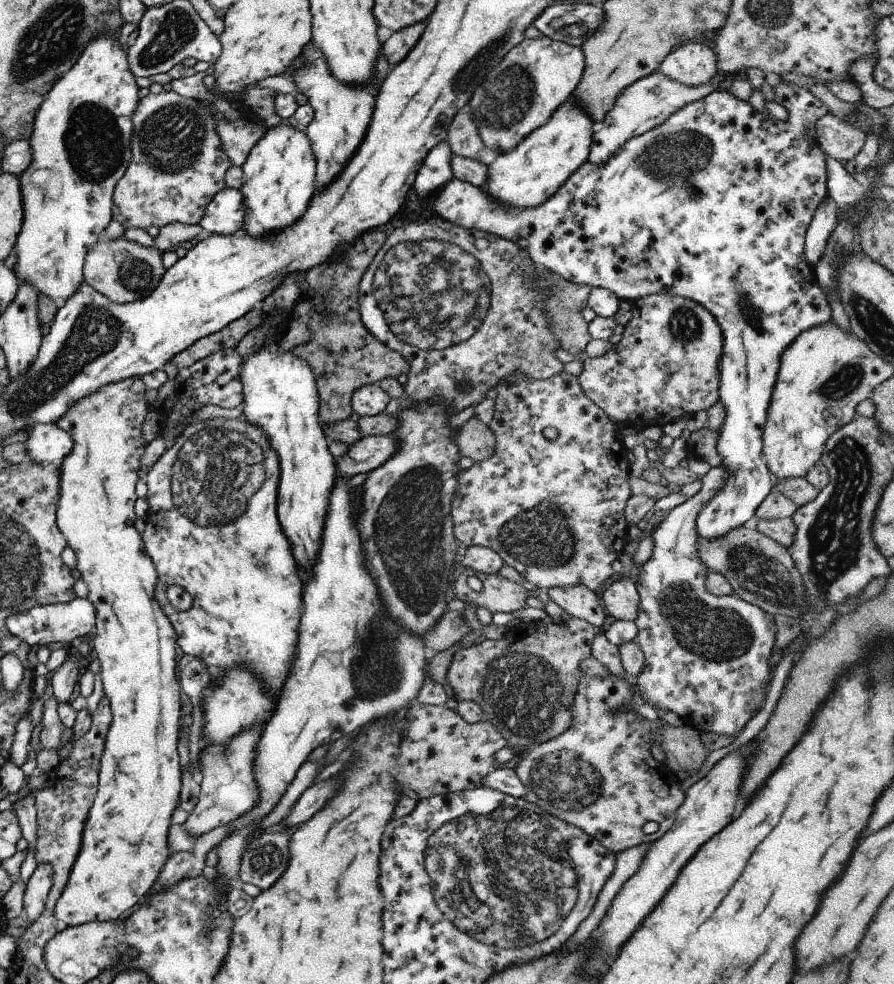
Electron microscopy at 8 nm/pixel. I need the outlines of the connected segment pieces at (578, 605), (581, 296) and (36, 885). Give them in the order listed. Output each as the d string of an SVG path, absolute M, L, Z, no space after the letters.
M583 585L553 587L546 592L548 598L569 616L584 620L596 629L601 629L607 614L598 594Z
M539 265L534 266L532 275L534 276L532 282L534 290L538 293L548 291L542 298L542 314L547 321L552 337L558 341L559 348L566 350L569 354L573 354L573 356L581 354L585 344L592 340L587 330L588 323L585 323L581 317L581 310L586 306L590 286L569 282Z
M39 863L27 880L22 894L23 916L27 920L35 921L41 914L51 885L51 865Z

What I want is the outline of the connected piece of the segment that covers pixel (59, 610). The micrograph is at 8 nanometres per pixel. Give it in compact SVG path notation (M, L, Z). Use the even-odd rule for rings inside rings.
M71 599L66 603L31 607L23 613L9 614L5 626L9 633L29 646L66 646L75 638L85 638L93 633L95 611L89 599Z

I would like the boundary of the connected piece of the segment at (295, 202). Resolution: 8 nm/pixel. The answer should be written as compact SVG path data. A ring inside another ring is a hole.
M292 121L267 128L246 154L240 169L243 177L240 193L246 212L241 230L250 237L276 233L298 221L316 190L315 159L309 139Z

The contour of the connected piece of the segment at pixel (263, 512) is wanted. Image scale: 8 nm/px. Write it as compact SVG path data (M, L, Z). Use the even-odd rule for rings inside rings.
M214 417L211 420L206 420L207 424L209 421L215 422L215 426L221 426L221 428L227 428L227 430L236 430L237 432L242 432L261 448L262 450L262 465L265 473L265 480L261 483L261 486L254 492L246 501L246 509L243 511L240 517L237 517L233 522L225 523L223 526L213 526L209 525L207 527L200 527L191 522L188 518L182 517L181 514L177 512L177 509L172 505L171 502L171 492L169 492L169 468L173 464L173 458L175 458L175 452L179 450L183 441L187 438L185 436L185 431L187 428L181 430L181 434L177 435L173 442L158 456L155 458L154 463L147 469L146 473L146 493L143 498L146 499L148 504L147 514L145 514L144 521L144 531L140 534L142 538L142 543L144 546L144 551L147 556L151 559L156 570L157 582L155 587L154 597L165 613L167 620L169 620L170 625L173 627L176 643L179 648L181 648L183 654L191 654L191 656L197 656L202 662L205 663L208 673L210 675L211 684L215 684L216 680L227 670L232 669L235 665L241 665L242 669L247 669L250 675L253 675L259 682L260 685L269 692L275 692L281 688L287 672L289 672L289 664L293 660L293 652L295 652L295 642L297 642L297 624L299 624L299 608L301 608L301 582L297 580L295 576L295 562L293 562L293 557L291 556L290 544L285 535L282 533L277 515L276 515L276 504L277 504L277 485L279 478L279 463L277 453L270 447L268 440L266 439L265 433L256 426L250 425L247 421L243 421L242 418L236 418L231 420L226 420L223 417ZM168 586L181 587L191 598L190 607L184 611L178 611L172 608L172 604L166 599L165 589Z

